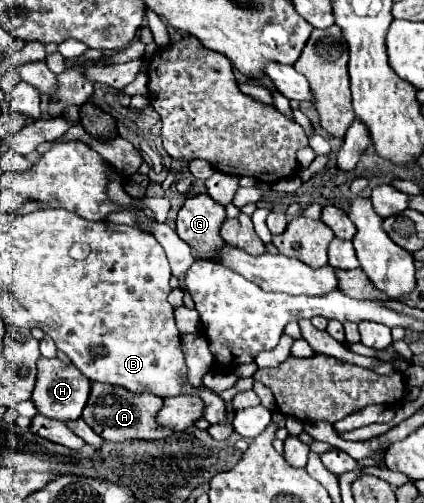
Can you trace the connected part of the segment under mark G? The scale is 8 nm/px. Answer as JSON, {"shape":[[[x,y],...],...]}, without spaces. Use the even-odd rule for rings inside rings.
{"shape":[[[208,193],[186,197],[176,217],[176,233],[194,249],[196,257],[212,259],[224,245],[220,237],[220,225],[224,217],[224,207]]]}

